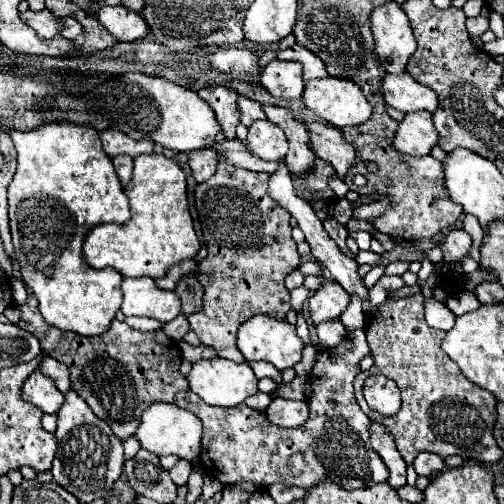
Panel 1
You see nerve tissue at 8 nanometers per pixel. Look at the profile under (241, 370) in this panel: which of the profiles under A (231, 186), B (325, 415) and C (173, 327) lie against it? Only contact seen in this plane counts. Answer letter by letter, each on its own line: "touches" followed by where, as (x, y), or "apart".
A: touches (229, 359)
B: touches (212, 405)
C: apart

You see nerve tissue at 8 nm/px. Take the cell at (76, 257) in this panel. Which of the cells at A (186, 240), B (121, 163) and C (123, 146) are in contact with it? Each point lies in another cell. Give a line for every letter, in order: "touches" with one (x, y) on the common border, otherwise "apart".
A: touches (105, 223)
B: touches (116, 173)
C: touches (102, 147)

